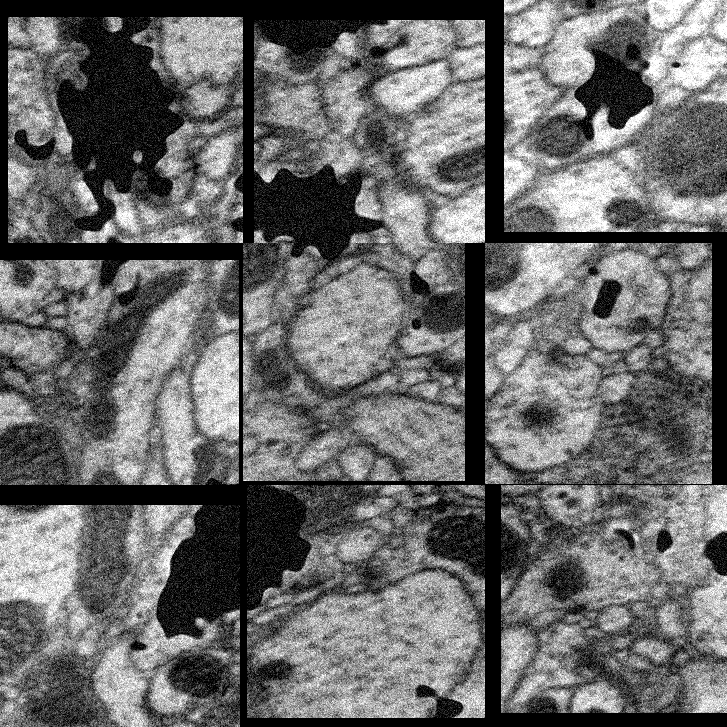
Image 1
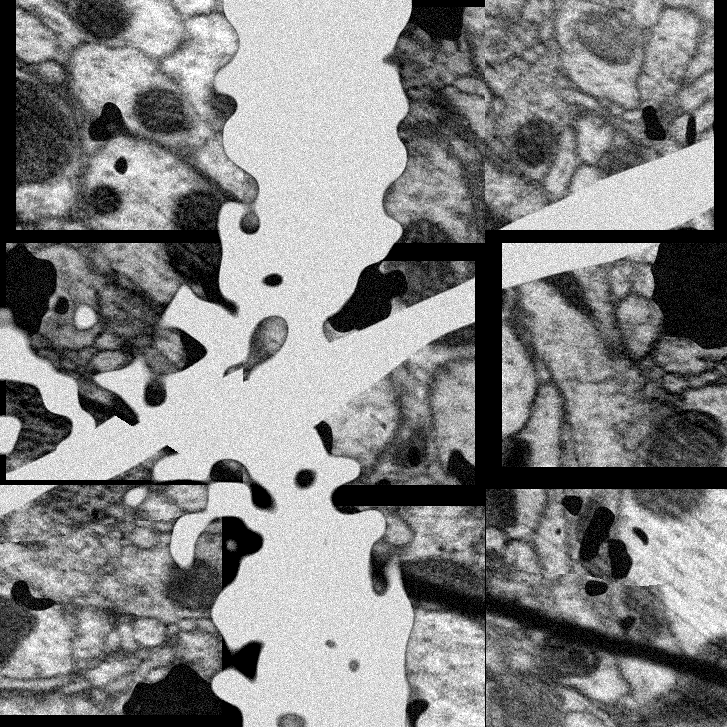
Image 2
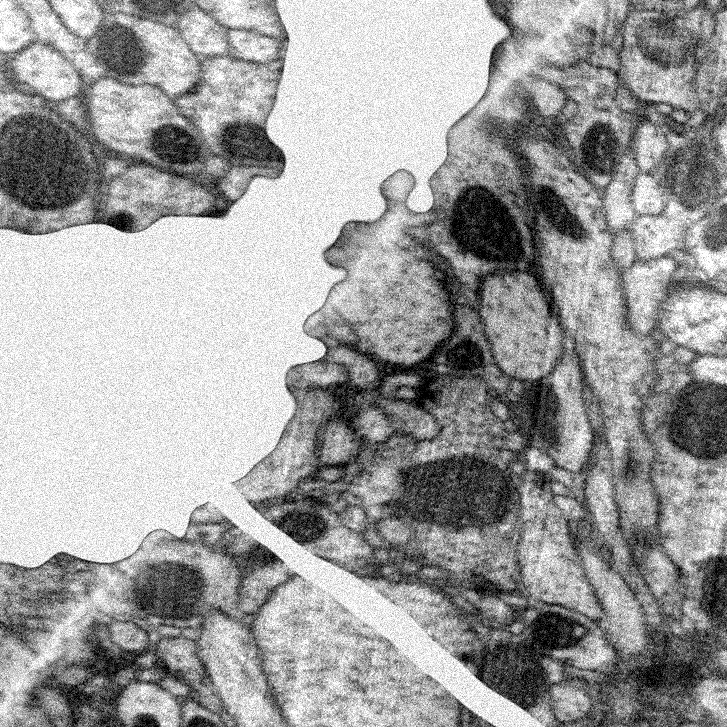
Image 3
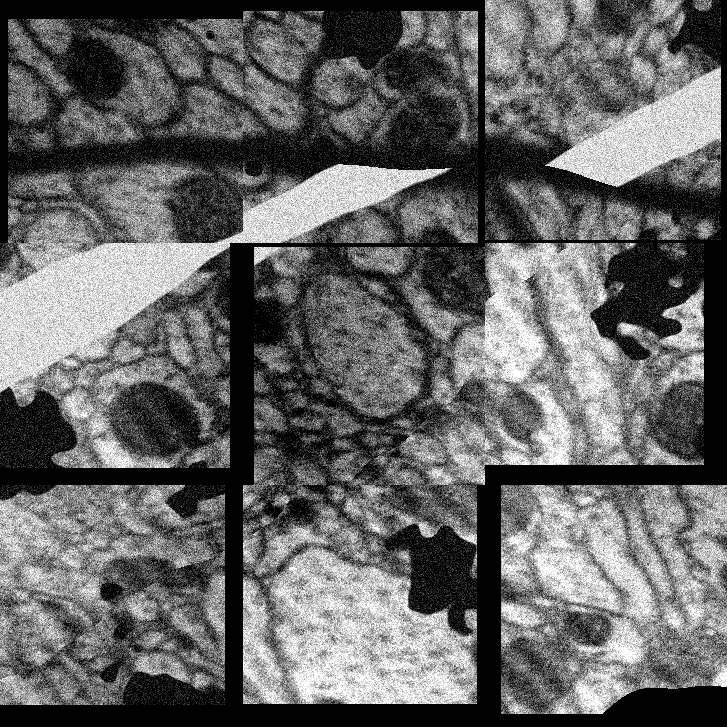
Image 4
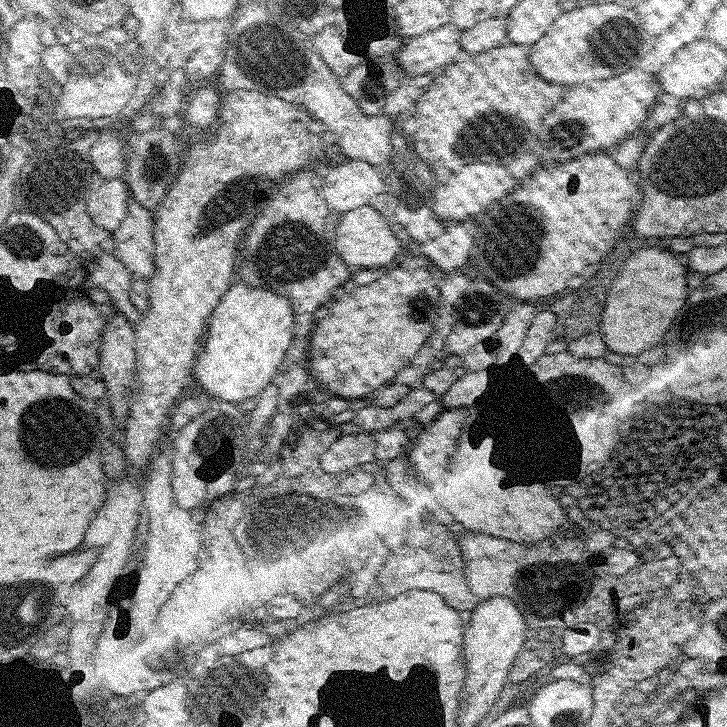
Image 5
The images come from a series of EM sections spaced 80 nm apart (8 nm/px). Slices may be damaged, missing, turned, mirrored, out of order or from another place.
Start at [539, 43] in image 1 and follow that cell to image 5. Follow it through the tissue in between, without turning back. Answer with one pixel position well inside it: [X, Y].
[531, 17]

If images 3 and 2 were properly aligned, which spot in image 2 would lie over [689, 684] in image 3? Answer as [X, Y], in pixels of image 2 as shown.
[712, 721]

